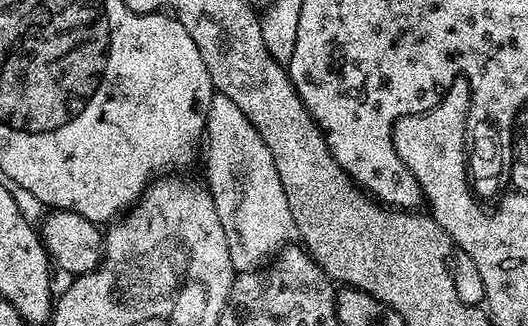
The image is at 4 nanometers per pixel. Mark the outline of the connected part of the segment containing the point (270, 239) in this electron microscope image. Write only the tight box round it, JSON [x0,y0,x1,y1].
[205,93,297,272]

